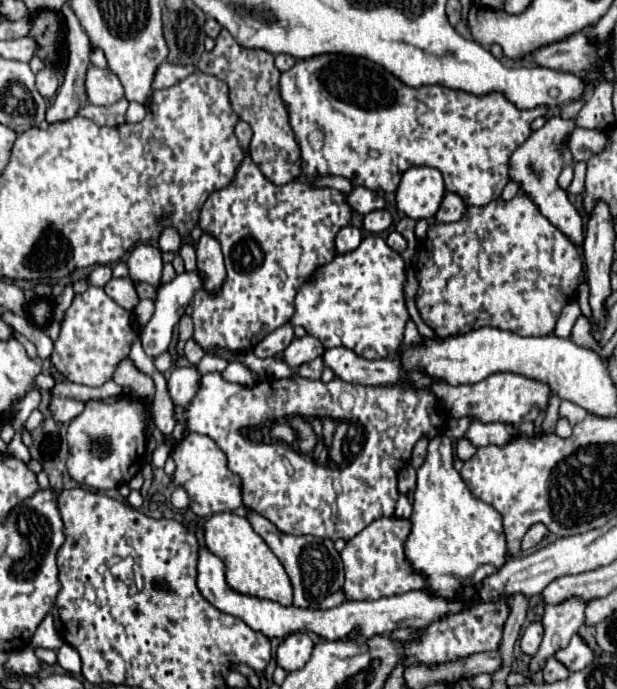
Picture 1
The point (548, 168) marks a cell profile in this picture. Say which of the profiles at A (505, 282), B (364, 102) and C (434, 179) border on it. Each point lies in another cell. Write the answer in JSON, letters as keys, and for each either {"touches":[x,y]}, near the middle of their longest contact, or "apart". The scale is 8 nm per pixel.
{"A":{"touches":[549,220]},"B":{"touches":[513,153]},"C":"apart"}

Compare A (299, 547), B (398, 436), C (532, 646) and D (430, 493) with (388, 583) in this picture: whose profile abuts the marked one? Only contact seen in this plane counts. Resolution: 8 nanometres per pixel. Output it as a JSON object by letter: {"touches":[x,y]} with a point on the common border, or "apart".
{"A":{"touches":[343,569]},"B":{"touches":[367,525]},"C":"apart","D":{"touches":[407,557]}}

